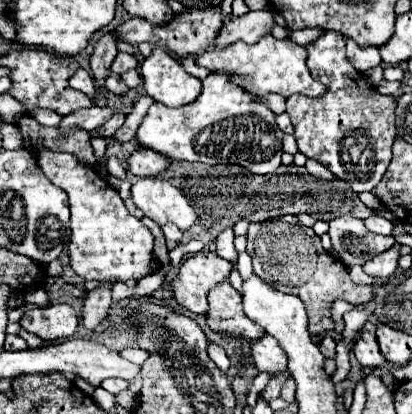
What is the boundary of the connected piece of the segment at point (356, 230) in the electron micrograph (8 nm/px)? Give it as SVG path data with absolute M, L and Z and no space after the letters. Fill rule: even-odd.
M339 216L329 222L329 236L333 250L347 266L365 264L373 256L395 246L393 236L379 236L365 228L365 224L351 216Z

